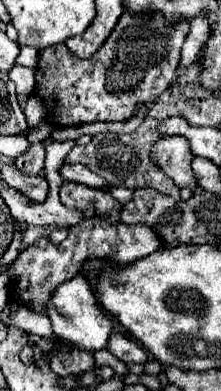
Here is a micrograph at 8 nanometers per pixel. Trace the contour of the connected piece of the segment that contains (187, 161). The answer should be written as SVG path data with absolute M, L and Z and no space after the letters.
M163 137L151 147L153 163L173 179L177 187L189 187L191 191L197 187L193 179L191 159L193 153L189 151L189 143L181 137Z

